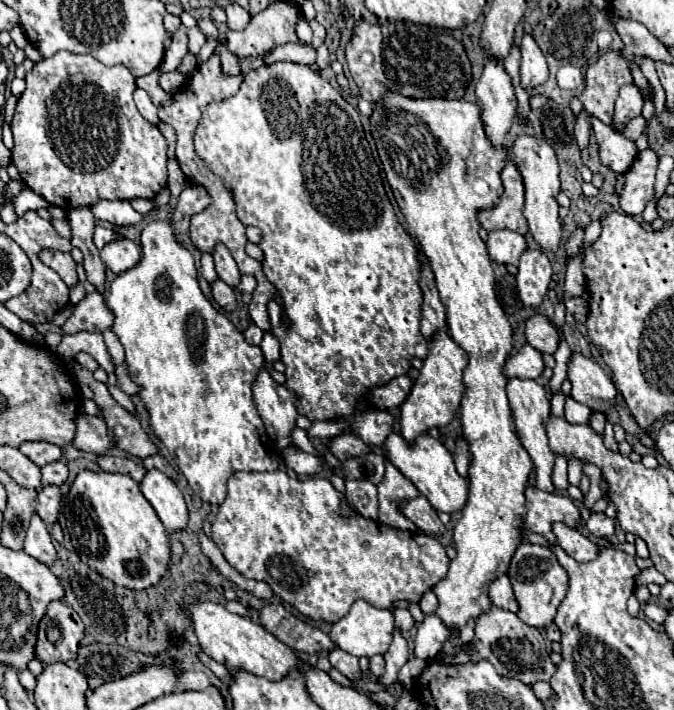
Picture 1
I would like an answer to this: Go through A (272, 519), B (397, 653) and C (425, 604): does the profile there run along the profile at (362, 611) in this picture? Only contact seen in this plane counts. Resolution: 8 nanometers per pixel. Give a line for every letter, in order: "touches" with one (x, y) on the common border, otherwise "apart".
A: touches (367, 602)
B: touches (389, 643)
C: apart

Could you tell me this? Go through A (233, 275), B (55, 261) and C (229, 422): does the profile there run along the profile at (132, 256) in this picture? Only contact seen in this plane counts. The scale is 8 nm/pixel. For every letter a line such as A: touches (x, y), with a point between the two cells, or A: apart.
A: apart
B: apart
C: touches (132, 266)

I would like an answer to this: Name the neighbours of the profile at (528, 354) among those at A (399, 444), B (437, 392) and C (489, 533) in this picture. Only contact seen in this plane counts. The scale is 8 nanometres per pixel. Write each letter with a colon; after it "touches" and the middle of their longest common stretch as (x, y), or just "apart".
A: apart
B: apart
C: touches (504, 365)

